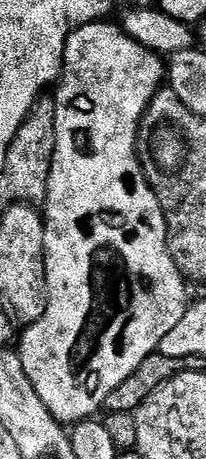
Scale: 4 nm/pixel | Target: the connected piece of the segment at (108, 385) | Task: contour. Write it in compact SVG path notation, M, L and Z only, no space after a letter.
M112 20L91 22L85 26L78 26L66 40L64 53L64 70L60 73L60 80L54 90L56 99L56 147L50 168L50 184L48 196L42 203L42 217L44 220L44 271L48 293L42 316L36 322L29 322L23 327L24 335L20 338L18 353L22 360L22 368L26 368L26 376L30 384L34 384L34 392L46 404L46 408L61 424L75 424L91 419L104 410L104 401L146 356L157 353L160 349L162 336L182 320L188 311L190 297L184 291L186 279L180 274L180 269L168 251L168 229L162 208L158 204L158 196L150 188L143 168L140 167L140 156L136 153L136 140L140 136L140 121L146 108L154 100L154 96L162 89L166 82L166 62L161 55L147 50L138 40L134 40L119 25Z

